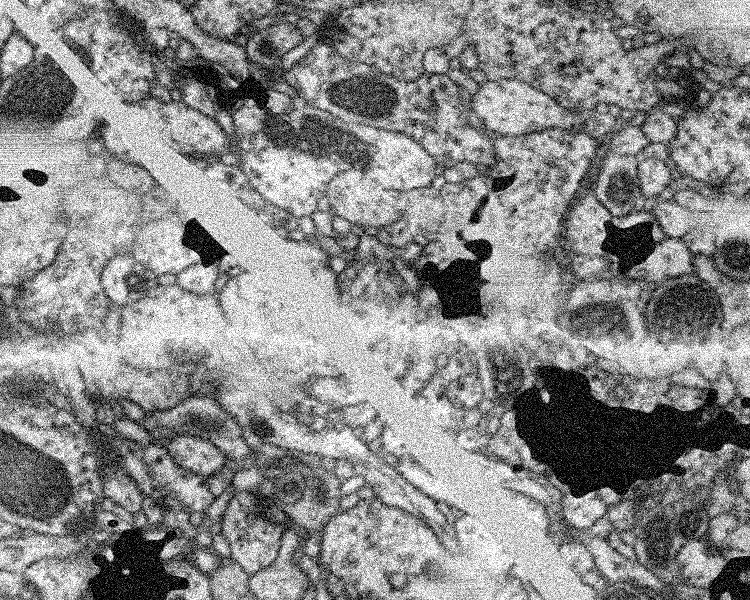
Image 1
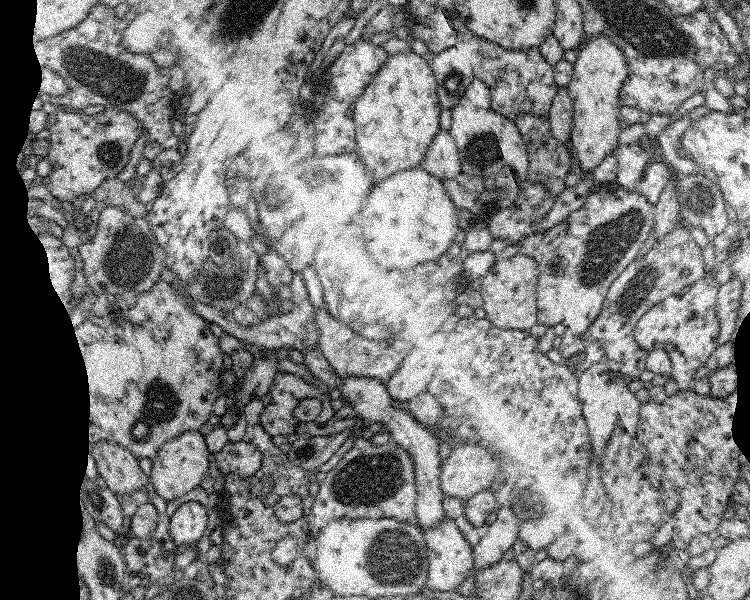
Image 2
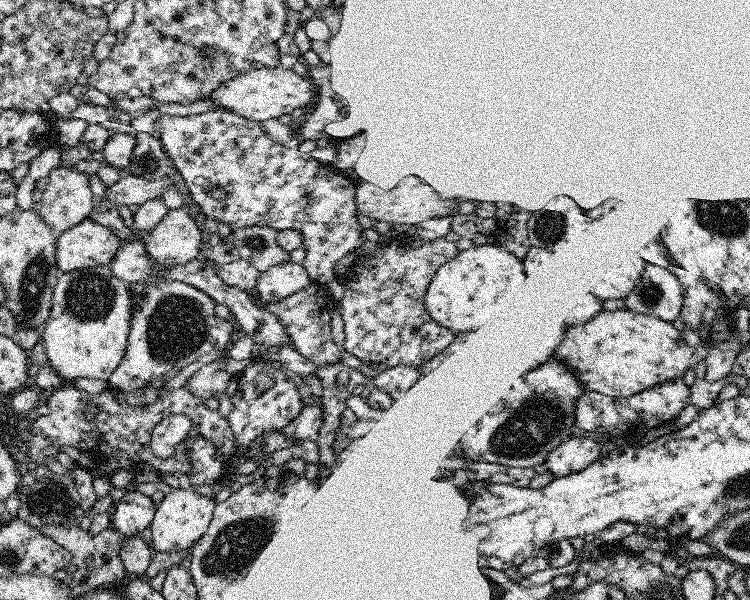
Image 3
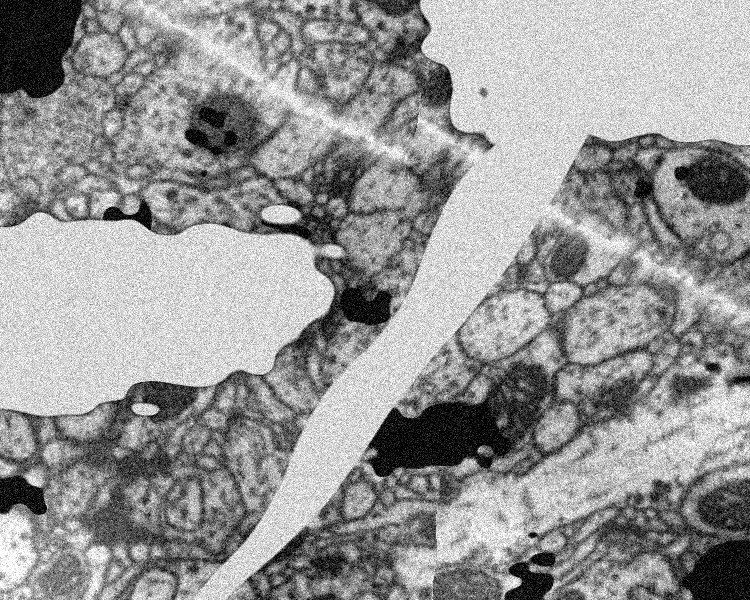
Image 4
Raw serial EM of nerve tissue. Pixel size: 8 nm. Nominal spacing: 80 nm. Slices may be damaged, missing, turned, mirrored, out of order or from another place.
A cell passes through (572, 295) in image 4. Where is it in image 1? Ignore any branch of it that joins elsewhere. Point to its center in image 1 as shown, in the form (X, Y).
(199, 280)

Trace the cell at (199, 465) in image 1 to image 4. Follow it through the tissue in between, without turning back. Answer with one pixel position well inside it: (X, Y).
(559, 426)

